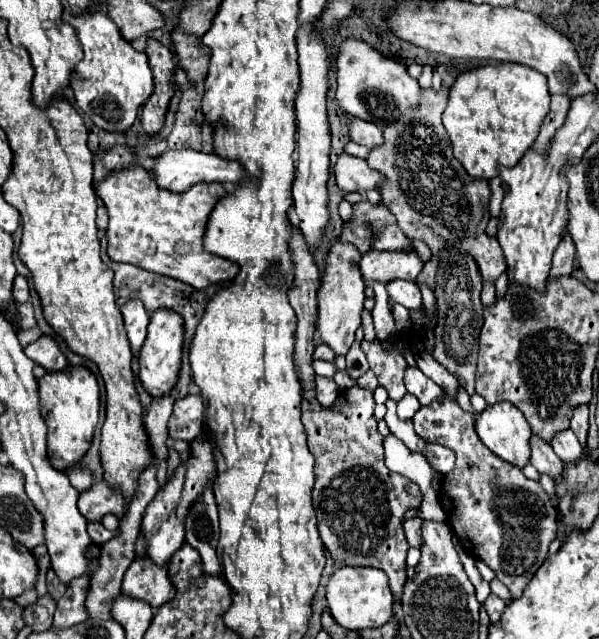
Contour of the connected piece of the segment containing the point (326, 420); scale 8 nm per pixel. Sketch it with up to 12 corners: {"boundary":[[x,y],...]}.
{"boundary":[[357,385],[303,401],[313,505],[339,565],[407,581],[421,491],[383,461]]}

